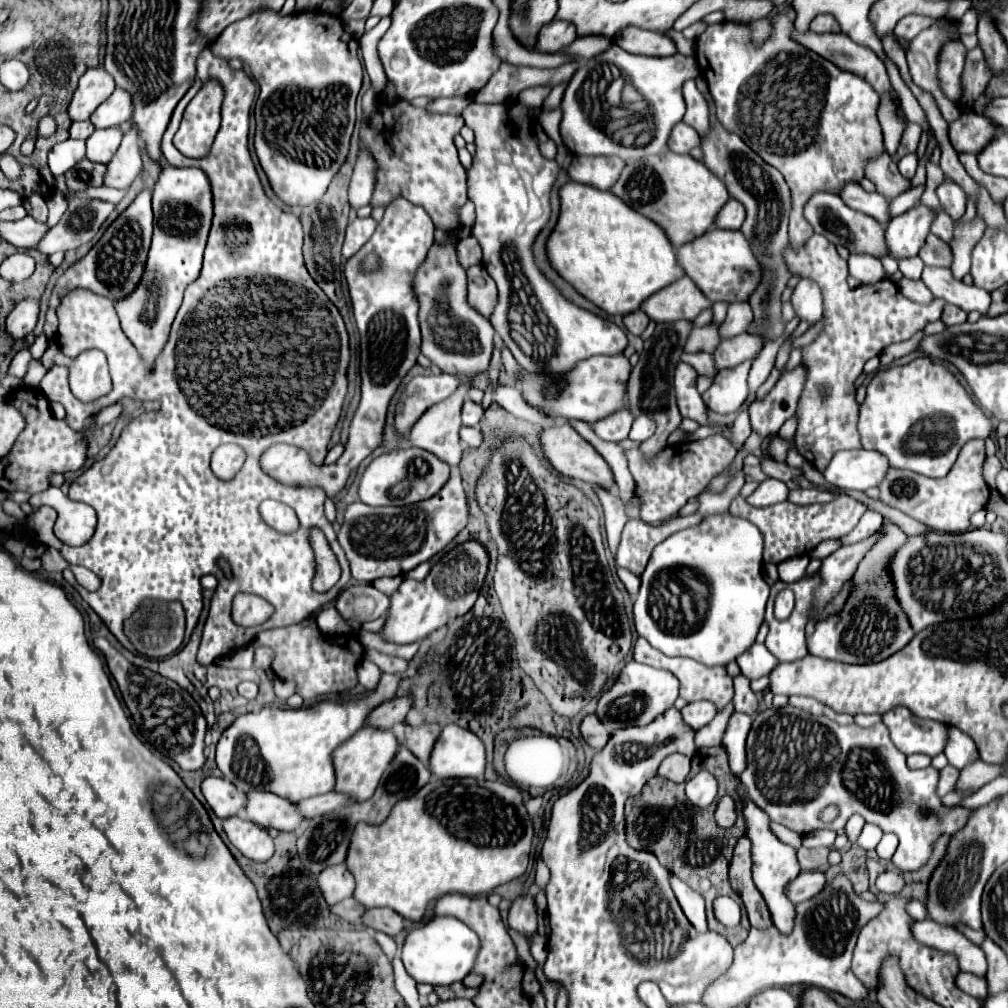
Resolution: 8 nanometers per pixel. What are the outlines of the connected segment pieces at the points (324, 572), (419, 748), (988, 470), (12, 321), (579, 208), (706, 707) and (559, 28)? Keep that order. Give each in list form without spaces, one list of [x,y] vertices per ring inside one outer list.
[[[312,528],[310,540],[312,540],[314,556],[316,556],[316,576],[312,586],[316,588],[316,592],[328,592],[340,578],[338,560],[334,552],[328,548],[328,540],[320,532],[320,528]]]
[[[428,722],[422,724],[422,726],[406,724],[406,728],[404,728],[404,744],[414,756],[418,756],[418,760],[422,764],[428,764],[432,746],[434,746],[440,730],[442,728],[438,724],[428,724]]]
[[[996,456],[986,458],[986,462],[984,462],[984,478],[986,478],[990,488],[996,488],[996,474],[1000,470],[1002,470],[1002,464],[1000,464],[1000,460]]]
[[[24,300],[6,318],[6,332],[12,338],[24,338],[36,326],[38,300]]]
[[[566,182],[560,188],[560,216],[552,234],[548,236],[546,256],[550,266],[568,284],[572,284],[578,294],[582,294],[606,314],[634,312],[650,294],[684,276],[670,240],[658,224],[626,206],[622,200],[618,200],[618,196],[612,196],[612,192],[600,192],[576,182]]]
[[[692,702],[692,704],[686,704],[680,710],[680,714],[684,716],[684,724],[692,726],[694,730],[700,730],[716,716],[716,708],[710,702]]]
[[[552,20],[544,28],[540,28],[540,40],[536,40],[536,52],[556,54],[564,50],[572,40],[576,40],[576,28],[570,22]]]

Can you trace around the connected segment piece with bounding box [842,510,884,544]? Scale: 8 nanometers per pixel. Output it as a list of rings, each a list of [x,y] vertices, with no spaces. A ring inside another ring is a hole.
[[[868,510],[868,512],[862,516],[860,524],[858,524],[858,526],[848,534],[848,536],[844,536],[842,542],[844,542],[844,544],[852,544],[852,542],[858,542],[860,538],[864,540],[866,536],[872,536],[874,532],[878,532],[878,530],[882,528],[882,524],[884,524],[882,514]]]

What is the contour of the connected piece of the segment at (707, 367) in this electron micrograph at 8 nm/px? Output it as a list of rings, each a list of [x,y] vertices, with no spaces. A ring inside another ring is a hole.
[[[694,352],[694,354],[682,354],[682,362],[692,364],[698,374],[712,374],[714,364],[712,364],[712,354],[708,352]]]

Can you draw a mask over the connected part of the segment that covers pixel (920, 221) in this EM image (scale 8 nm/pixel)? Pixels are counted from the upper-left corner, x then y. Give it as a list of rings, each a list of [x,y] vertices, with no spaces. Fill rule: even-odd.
[[[924,204],[914,206],[912,210],[896,216],[886,228],[888,250],[894,258],[916,256],[924,246],[926,236],[930,234],[930,226],[936,218],[936,212]]]

